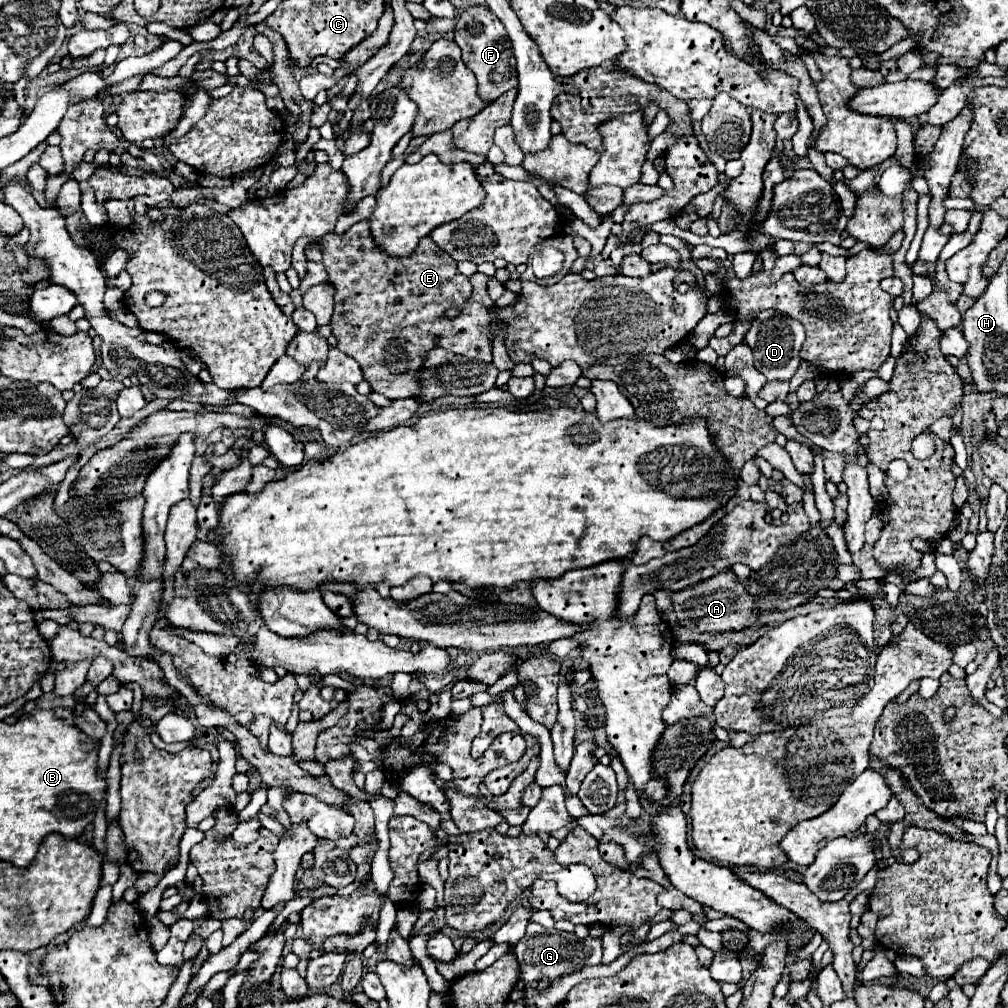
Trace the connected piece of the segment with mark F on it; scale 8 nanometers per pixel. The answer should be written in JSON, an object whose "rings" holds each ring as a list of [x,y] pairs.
{"rings":[[[472,6],[456,20],[454,42],[462,50],[462,62],[478,78],[478,96],[484,102],[494,102],[498,96],[508,92],[508,88],[518,86],[516,78],[516,58],[512,52],[512,42],[506,36],[504,24],[492,16],[486,6]]]}

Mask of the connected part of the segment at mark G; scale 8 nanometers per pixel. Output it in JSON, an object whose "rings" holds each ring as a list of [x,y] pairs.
{"rings":[[[534,922],[528,924],[526,936],[514,946],[514,954],[516,954],[516,960],[520,964],[520,970],[524,974],[526,984],[532,984],[532,982],[536,982],[540,978],[548,978],[550,982],[554,982],[564,972],[580,970],[580,968],[592,966],[592,964],[602,964],[600,938],[588,936],[586,940],[580,940],[576,934],[546,930],[540,924],[534,924]]]}

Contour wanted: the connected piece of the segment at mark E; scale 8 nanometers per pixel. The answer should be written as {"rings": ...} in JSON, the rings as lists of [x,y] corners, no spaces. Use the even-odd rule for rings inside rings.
{"rings":[[[362,220],[354,224],[346,234],[324,236],[320,240],[324,248],[324,266],[330,276],[330,282],[336,288],[334,300],[334,316],[332,316],[332,334],[338,340],[338,350],[352,356],[364,374],[364,380],[372,386],[374,392],[384,394],[390,400],[410,398],[416,392],[416,372],[420,370],[420,360],[424,360],[424,352],[430,352],[434,346],[446,348],[454,354],[468,356],[472,360],[492,362],[492,348],[484,340],[484,324],[488,324],[488,308],[480,302],[470,302],[472,284],[466,276],[462,276],[456,268],[456,260],[448,256],[442,248],[438,248],[430,238],[420,240],[418,252],[410,258],[390,258],[384,256],[372,244],[368,222]],[[448,308],[458,308],[460,314],[456,318],[448,318]]]}

